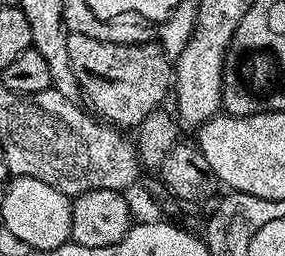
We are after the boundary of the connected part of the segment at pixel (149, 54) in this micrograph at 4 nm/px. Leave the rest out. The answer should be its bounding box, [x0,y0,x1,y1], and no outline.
[67,33,175,128]

